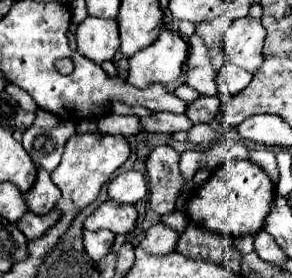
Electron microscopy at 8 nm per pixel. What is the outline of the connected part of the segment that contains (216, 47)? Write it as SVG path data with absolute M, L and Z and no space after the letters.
M218 17L214 21L204 21L204 23L196 25L196 33L204 39L206 47L210 49L210 59L212 59L212 65L216 71L220 71L222 65L226 63L222 37L230 23L232 23L232 17Z

